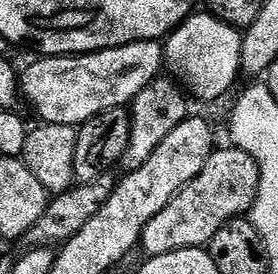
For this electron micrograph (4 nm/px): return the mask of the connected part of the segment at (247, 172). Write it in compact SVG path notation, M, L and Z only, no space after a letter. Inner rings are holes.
M227 147L215 150L198 177L181 188L172 202L168 202L168 206L164 206L164 210L160 210L160 214L144 226L140 248L146 251L147 257L189 248L206 248L216 230L223 228L229 220L245 217L249 213L258 189L257 164L244 150Z

